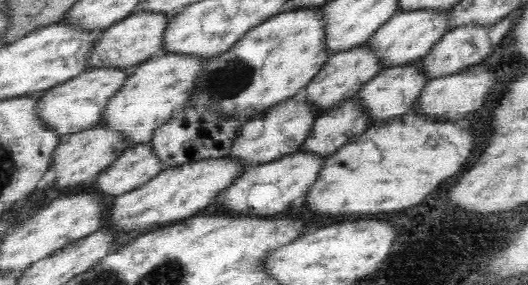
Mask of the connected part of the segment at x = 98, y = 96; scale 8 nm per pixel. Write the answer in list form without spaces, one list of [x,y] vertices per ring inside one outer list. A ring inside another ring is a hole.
[[[86,69],[68,82],[38,95],[34,105],[37,119],[47,131],[54,131],[57,136],[76,134],[95,128],[99,123],[102,107],[116,94],[127,77],[128,72],[116,69]]]

